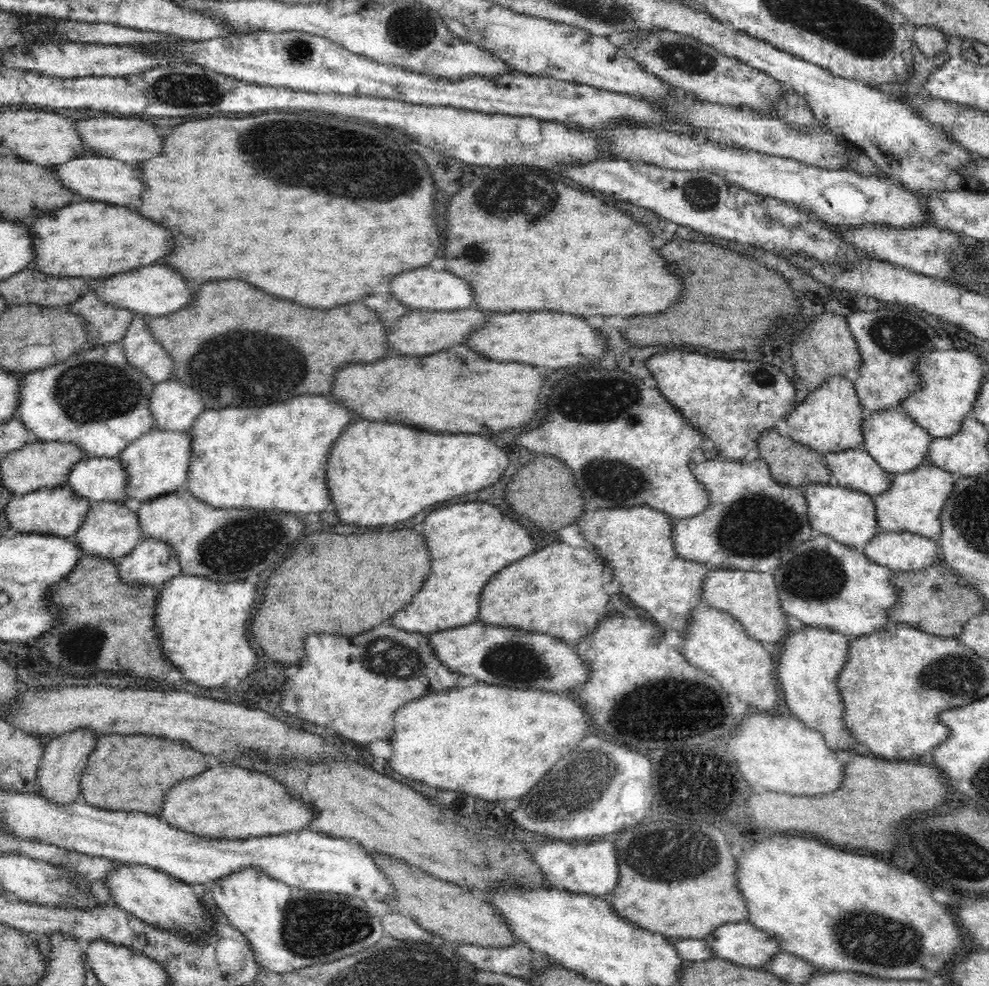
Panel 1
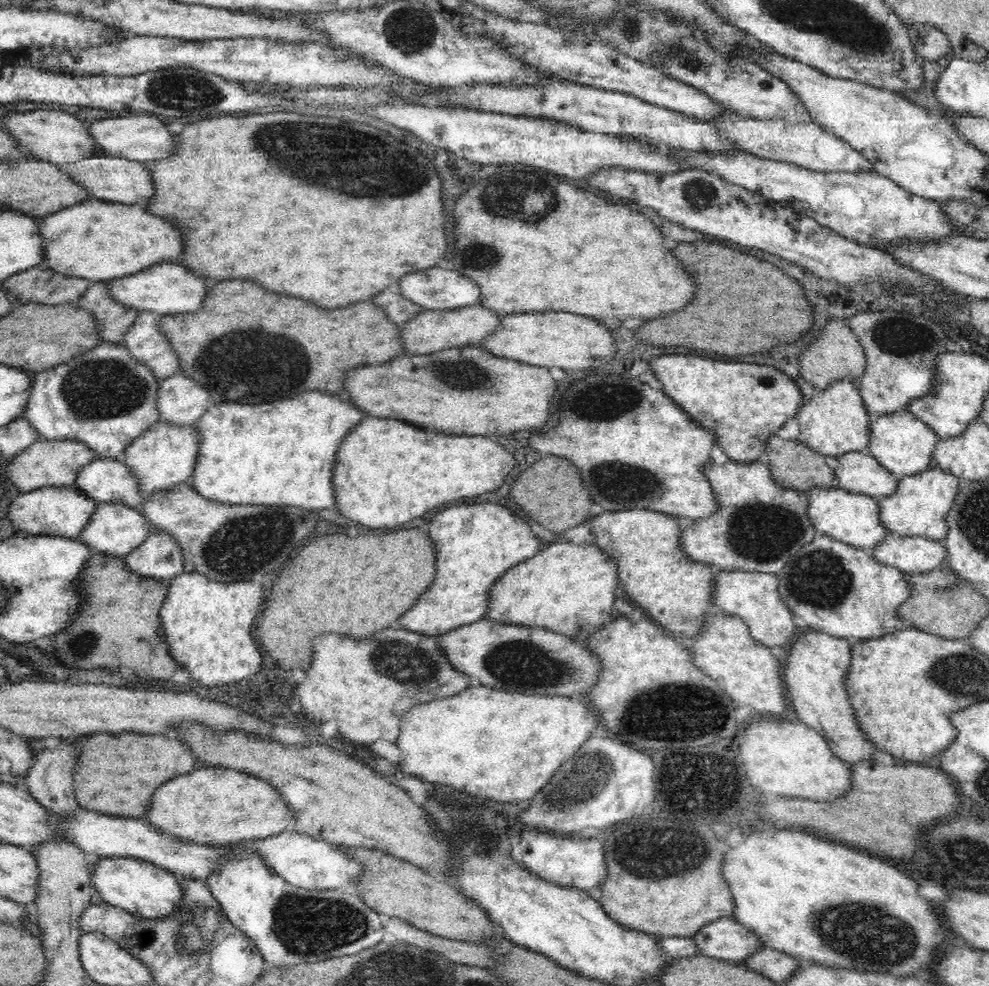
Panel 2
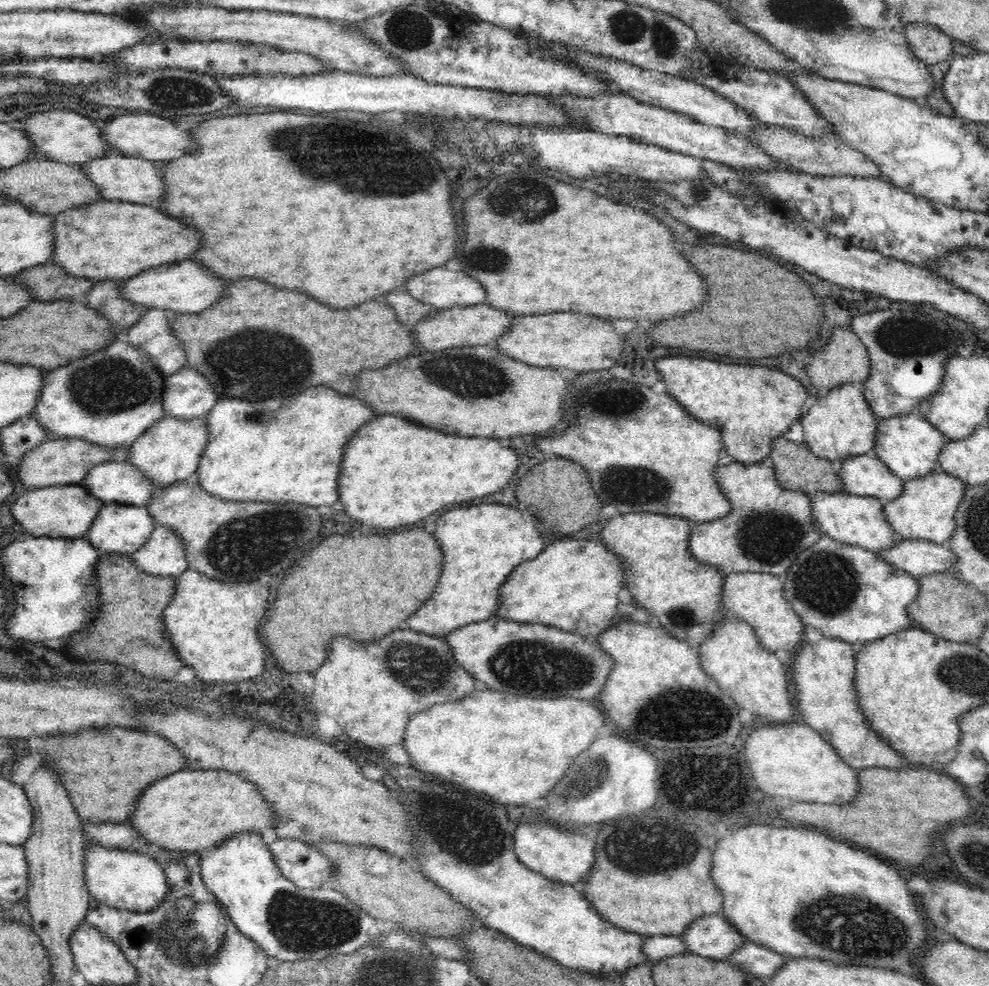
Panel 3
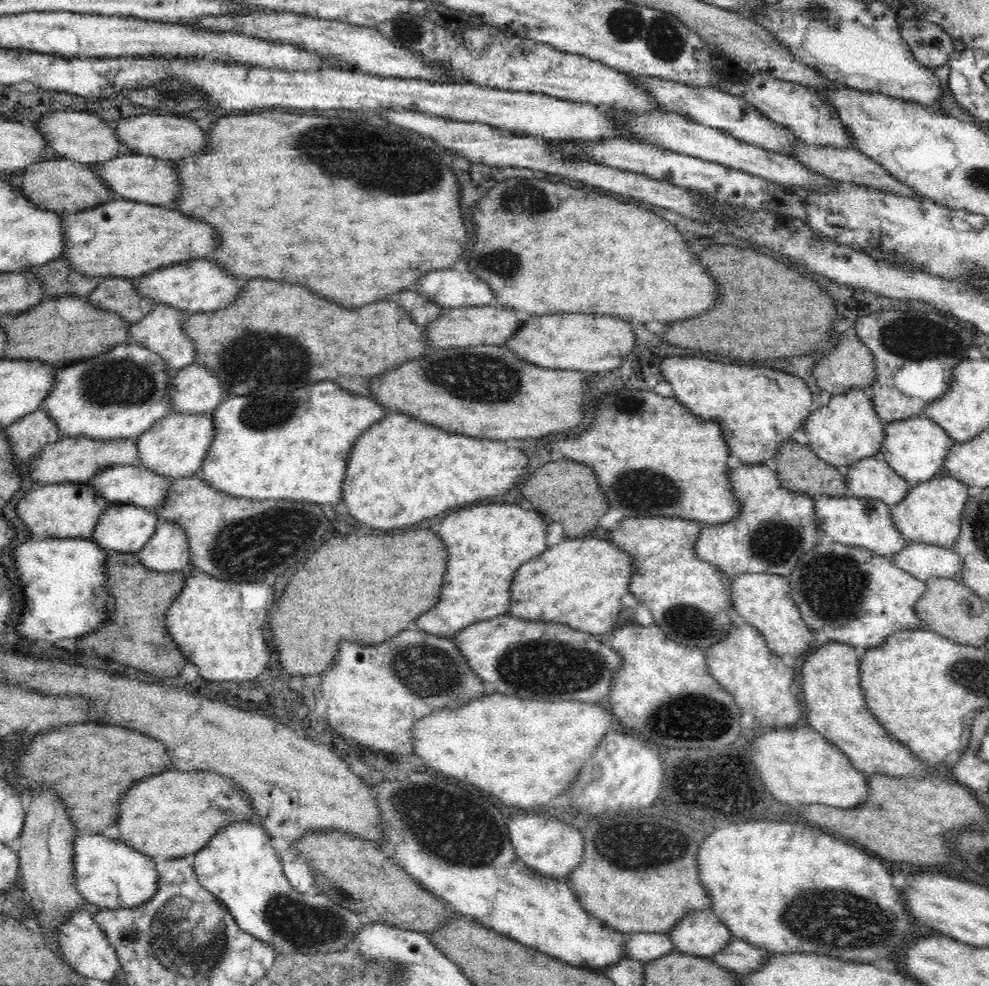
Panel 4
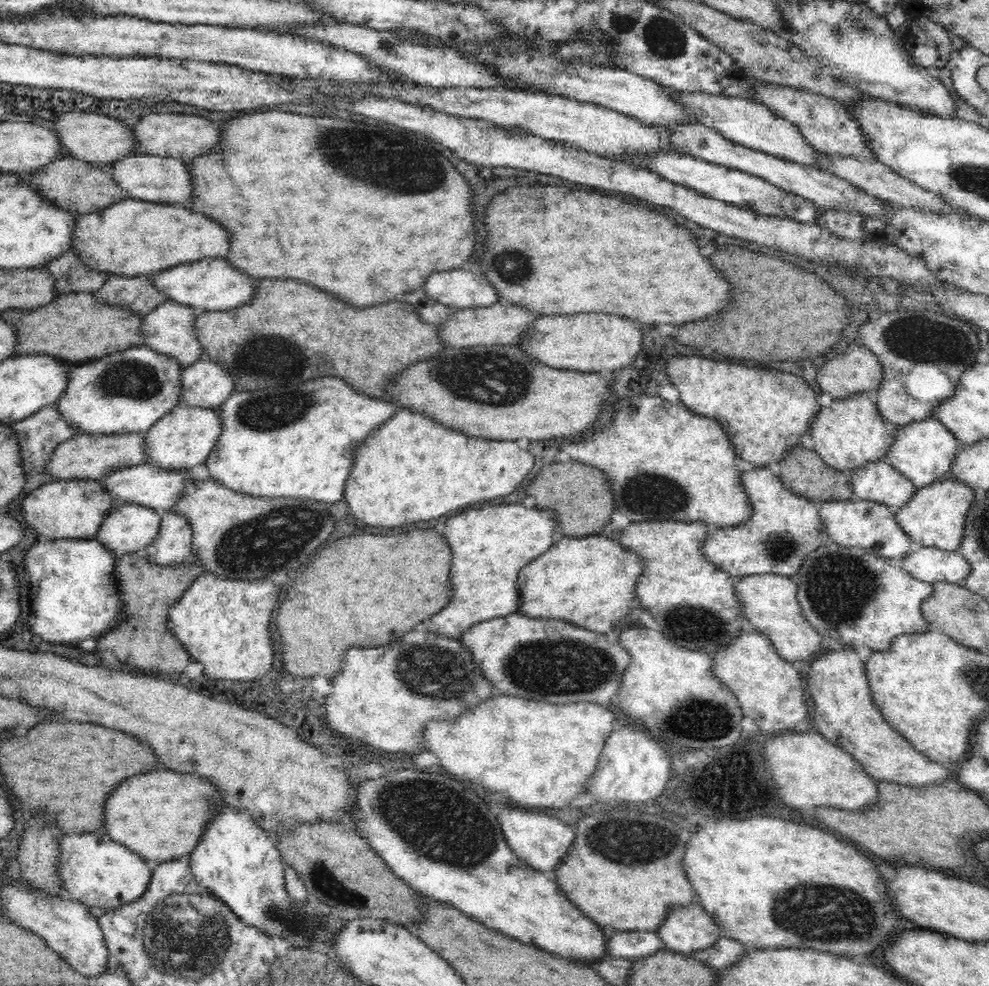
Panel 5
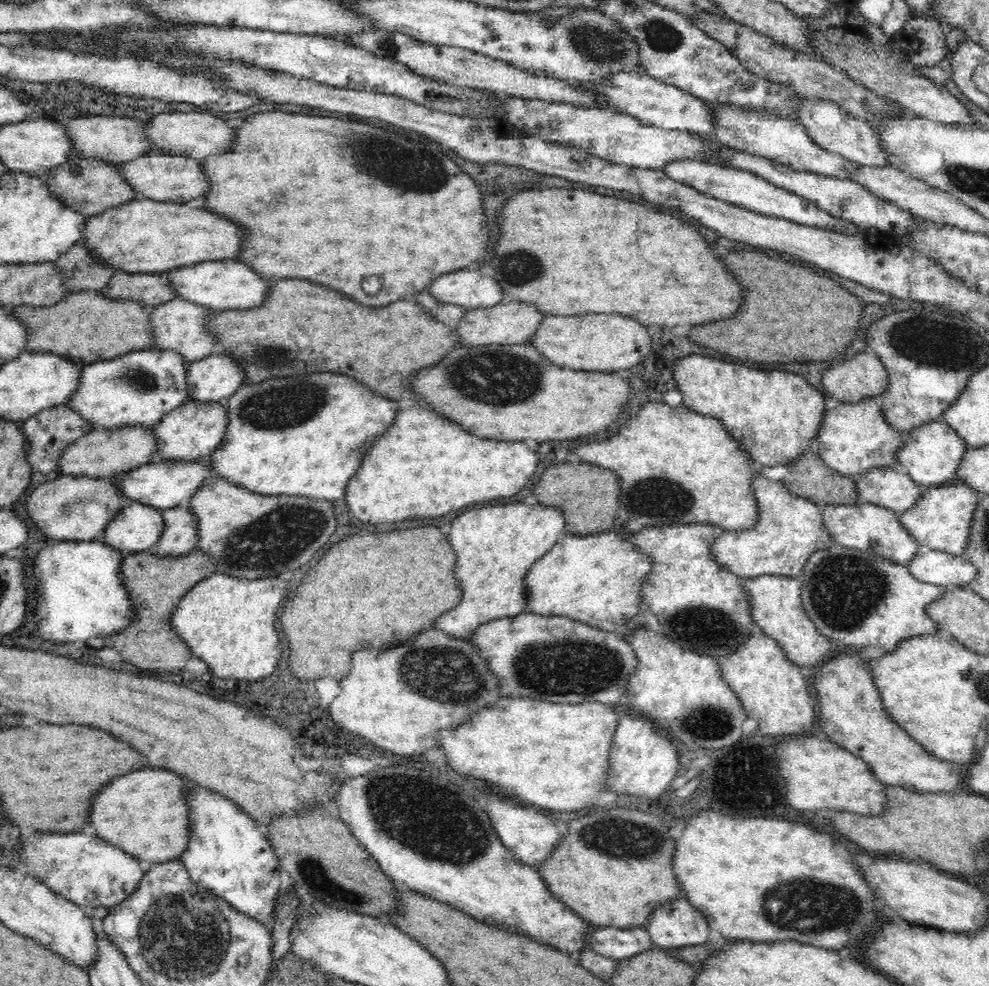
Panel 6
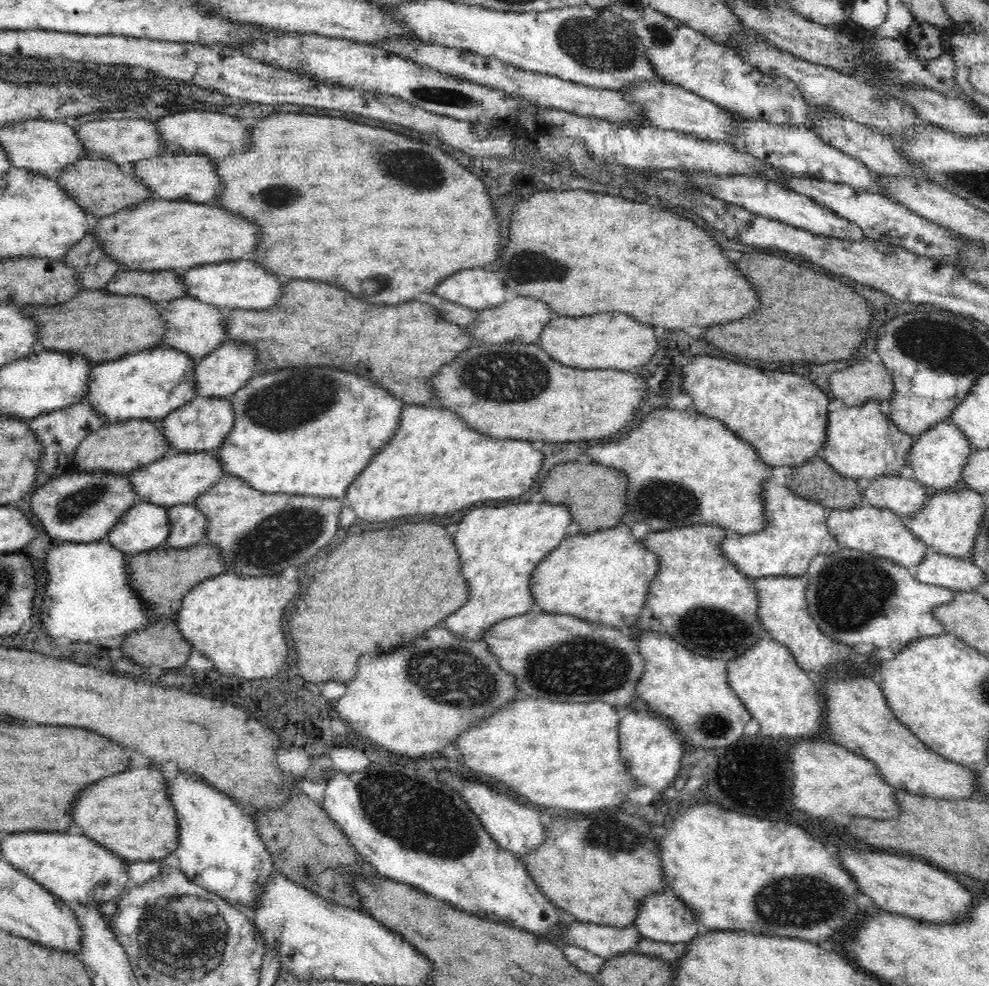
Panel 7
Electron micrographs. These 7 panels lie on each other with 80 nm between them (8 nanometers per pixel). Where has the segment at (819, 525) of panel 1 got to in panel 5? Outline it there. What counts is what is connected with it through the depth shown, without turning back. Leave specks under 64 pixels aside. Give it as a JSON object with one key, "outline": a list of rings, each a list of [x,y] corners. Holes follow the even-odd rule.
{"outline":[[[871,500],[826,501],[820,503],[819,515],[830,542],[840,546],[860,547],[897,563],[914,550],[910,537],[900,528],[895,513],[884,504]]]}

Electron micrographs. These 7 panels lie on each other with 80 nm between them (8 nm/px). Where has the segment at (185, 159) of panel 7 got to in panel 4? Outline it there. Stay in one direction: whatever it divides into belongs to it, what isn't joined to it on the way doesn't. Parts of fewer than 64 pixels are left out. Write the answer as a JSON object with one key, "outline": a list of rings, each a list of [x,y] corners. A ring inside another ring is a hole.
{"outline":[[[123,153],[103,163],[95,164],[94,169],[103,181],[119,198],[160,206],[174,206],[180,194],[180,178],[178,178],[177,162]]]}

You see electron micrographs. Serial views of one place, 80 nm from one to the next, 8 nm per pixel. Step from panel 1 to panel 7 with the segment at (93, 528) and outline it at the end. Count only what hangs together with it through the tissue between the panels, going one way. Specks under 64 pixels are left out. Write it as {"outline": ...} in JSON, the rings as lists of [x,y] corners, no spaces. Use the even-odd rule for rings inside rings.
{"outline":[[[138,502],[132,506],[128,512],[116,523],[115,528],[109,532],[109,541],[114,548],[121,550],[125,554],[125,559],[129,561],[133,556],[146,551],[164,546],[166,539],[172,531],[169,523],[168,508],[154,504],[152,502]]]}

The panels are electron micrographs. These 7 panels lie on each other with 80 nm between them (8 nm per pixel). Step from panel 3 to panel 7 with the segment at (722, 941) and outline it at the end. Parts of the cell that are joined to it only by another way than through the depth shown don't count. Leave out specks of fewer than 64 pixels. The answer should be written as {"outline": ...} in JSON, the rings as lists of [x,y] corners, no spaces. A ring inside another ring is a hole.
{"outline":[[[670,889],[654,892],[636,904],[634,924],[641,936],[658,942],[682,943],[699,934],[698,921],[680,895]]]}

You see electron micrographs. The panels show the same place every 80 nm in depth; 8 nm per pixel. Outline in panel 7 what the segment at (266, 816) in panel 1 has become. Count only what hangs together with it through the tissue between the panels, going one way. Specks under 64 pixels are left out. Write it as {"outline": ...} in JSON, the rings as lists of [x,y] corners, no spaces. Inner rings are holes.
{"outline":[[[148,766],[126,770],[83,788],[69,813],[80,835],[128,862],[164,859],[176,850],[176,812],[164,791],[164,776]]]}

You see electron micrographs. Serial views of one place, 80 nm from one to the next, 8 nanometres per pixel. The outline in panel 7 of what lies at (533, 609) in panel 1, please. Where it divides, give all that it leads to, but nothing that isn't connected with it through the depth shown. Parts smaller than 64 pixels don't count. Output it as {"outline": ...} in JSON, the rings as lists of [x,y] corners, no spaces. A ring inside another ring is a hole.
{"outline":[[[626,524],[614,526],[608,530],[598,530],[588,536],[572,536],[566,538],[538,568],[536,574],[532,574],[532,594],[536,598],[536,604],[544,612],[556,612],[556,614],[572,614],[582,620],[609,624],[620,629],[633,630],[634,625],[640,620],[642,614],[648,608],[642,610],[646,604],[650,583],[655,579],[659,571],[659,558],[655,552],[650,552],[642,540],[636,540]]]}

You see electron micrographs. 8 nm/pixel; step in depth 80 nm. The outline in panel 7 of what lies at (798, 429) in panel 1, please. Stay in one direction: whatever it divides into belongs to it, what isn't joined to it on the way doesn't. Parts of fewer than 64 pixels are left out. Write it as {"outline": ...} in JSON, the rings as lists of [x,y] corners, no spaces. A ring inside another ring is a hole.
{"outline":[[[868,401],[860,406],[843,406],[836,411],[829,412],[827,439],[821,455],[839,475],[859,480],[864,484],[878,477],[906,475],[909,472],[907,458],[915,441],[917,437],[902,432],[889,416],[882,413],[878,401]]]}

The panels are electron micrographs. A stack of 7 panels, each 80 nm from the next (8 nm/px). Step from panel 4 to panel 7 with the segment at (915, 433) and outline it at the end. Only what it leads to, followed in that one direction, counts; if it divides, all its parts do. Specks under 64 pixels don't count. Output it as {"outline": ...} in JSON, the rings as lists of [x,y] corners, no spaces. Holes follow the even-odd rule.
{"outline":[[[951,421],[933,426],[917,437],[908,455],[908,470],[931,493],[947,491],[962,485],[964,467],[971,455],[972,447],[968,437]]]}

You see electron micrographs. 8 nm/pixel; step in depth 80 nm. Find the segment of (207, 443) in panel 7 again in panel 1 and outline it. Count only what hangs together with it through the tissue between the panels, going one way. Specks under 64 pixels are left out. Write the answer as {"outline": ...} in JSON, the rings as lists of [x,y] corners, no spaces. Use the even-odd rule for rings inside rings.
{"outline":[[[153,428],[131,442],[119,459],[128,477],[127,496],[141,503],[175,492],[186,485],[192,454],[191,433]]]}

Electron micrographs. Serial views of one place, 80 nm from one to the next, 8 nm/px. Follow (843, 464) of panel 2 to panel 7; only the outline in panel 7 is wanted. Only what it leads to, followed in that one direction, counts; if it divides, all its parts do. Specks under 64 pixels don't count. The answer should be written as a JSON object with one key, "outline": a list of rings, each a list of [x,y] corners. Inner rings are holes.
{"outline":[[[909,473],[878,477],[863,484],[861,506],[888,509],[907,519],[921,511],[930,494]]]}

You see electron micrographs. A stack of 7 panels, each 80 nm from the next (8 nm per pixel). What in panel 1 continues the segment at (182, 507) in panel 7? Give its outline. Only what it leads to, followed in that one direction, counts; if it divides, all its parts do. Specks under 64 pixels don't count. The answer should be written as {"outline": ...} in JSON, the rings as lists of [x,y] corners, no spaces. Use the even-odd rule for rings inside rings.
{"outline":[[[145,537],[117,562],[123,582],[149,584],[161,589],[165,582],[182,575],[179,558],[171,545],[162,539]]]}

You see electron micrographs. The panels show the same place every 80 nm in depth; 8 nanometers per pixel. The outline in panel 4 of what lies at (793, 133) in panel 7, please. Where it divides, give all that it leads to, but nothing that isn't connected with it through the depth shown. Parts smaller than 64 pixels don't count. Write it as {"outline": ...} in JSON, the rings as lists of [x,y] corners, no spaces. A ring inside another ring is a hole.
{"outline":[[[633,75],[633,78],[635,82],[641,82],[666,111],[677,112],[698,124],[720,129],[740,142],[797,158],[795,152],[802,141],[793,136],[787,126],[770,120],[743,96],[734,96],[720,89],[692,87],[652,76]]]}

